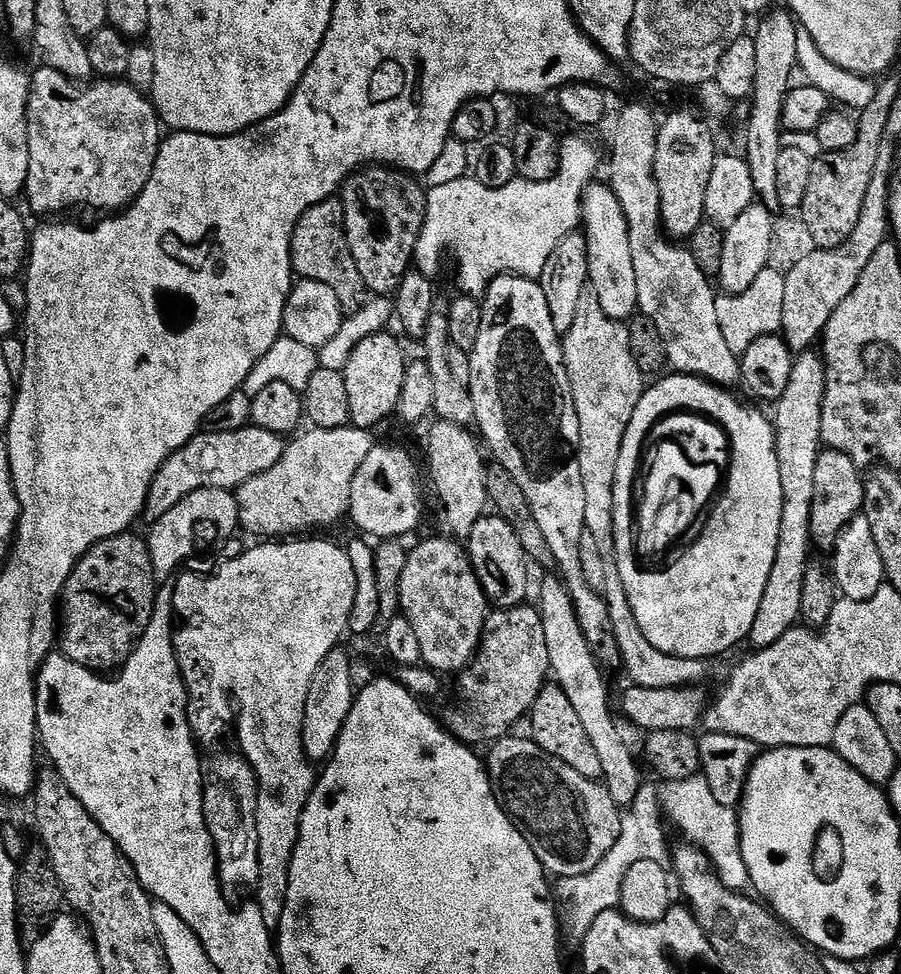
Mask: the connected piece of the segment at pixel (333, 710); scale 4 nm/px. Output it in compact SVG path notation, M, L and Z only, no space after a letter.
M338 646L330 654L326 654L326 662L318 666L318 674L314 674L314 682L310 682L310 694L306 694L306 718L302 718L302 746L308 759L313 762L327 761L336 748L342 726L346 726L346 718L357 693L357 689L352 688L353 663L353 657L348 657L343 652L343 647Z

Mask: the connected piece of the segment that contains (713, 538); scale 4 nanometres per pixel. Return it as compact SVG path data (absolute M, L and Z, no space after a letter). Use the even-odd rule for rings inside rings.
M668 374L660 379L664 378L653 388L652 385L645 387L638 410L634 410L634 418L630 418L626 438L622 438L622 454L618 454L618 474L614 474L618 574L622 574L622 586L626 586L630 607L647 642L663 654L711 661L712 656L720 656L735 644L743 645L747 641L762 593L766 591L766 578L770 578L770 569L774 567L774 554L778 554L782 477L778 475L776 429L767 415L764 417L758 409L735 400L733 393L719 384L712 384L701 376ZM668 408L700 408L699 413L709 413L714 422L726 430L732 447L732 463L712 517L699 538L663 570L640 572L634 547L634 520L628 517L628 511L634 508L628 498L629 479L641 436L652 420L656 420L660 412L668 412Z

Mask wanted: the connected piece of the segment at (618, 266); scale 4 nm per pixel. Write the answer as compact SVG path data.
M593 182L584 192L584 201L580 203L582 213L582 231L588 246L588 282L598 294L598 303L610 318L627 322L637 315L638 282L634 278L634 258L630 254L630 230L626 230L626 214L622 214L622 202L607 183Z

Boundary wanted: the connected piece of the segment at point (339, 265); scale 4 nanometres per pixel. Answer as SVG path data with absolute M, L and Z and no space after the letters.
M343 199L323 200L302 214L292 239L292 270L299 279L326 282L326 286L338 294L338 302L345 313L362 310L362 306L368 303L368 287L366 282L362 282L362 274L358 274L358 266L346 238Z

